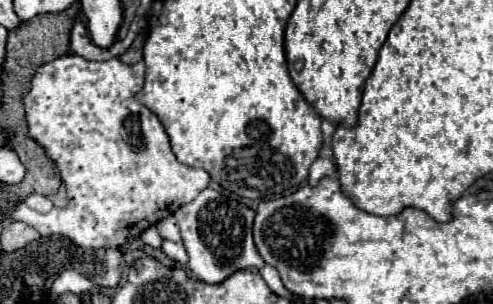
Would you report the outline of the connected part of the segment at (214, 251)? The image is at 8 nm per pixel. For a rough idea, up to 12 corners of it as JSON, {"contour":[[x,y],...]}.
{"contour":[[207,187],[175,217],[205,283],[261,269],[255,211]]}

